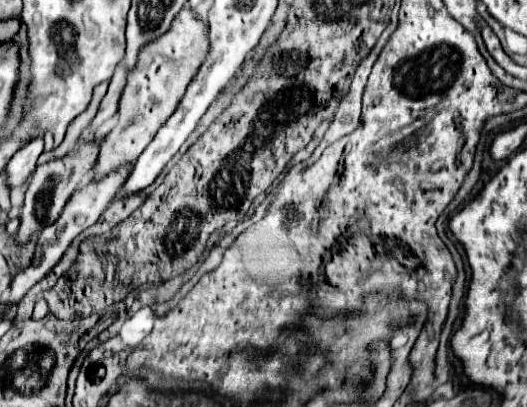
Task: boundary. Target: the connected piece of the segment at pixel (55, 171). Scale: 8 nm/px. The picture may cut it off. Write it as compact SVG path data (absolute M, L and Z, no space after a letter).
M81 137L79 149L75 155L65 155L61 159L53 159L49 163L37 165L37 169L29 181L29 187L25 191L25 205L21 209L21 227L17 231L19 243L25 243L33 231L37 231L41 225L53 223L59 217L67 199L77 189L81 179L91 173L91 165L95 165L95 157L99 157L99 145L101 145L101 141L95 141L95 139L83 141L83 137Z

